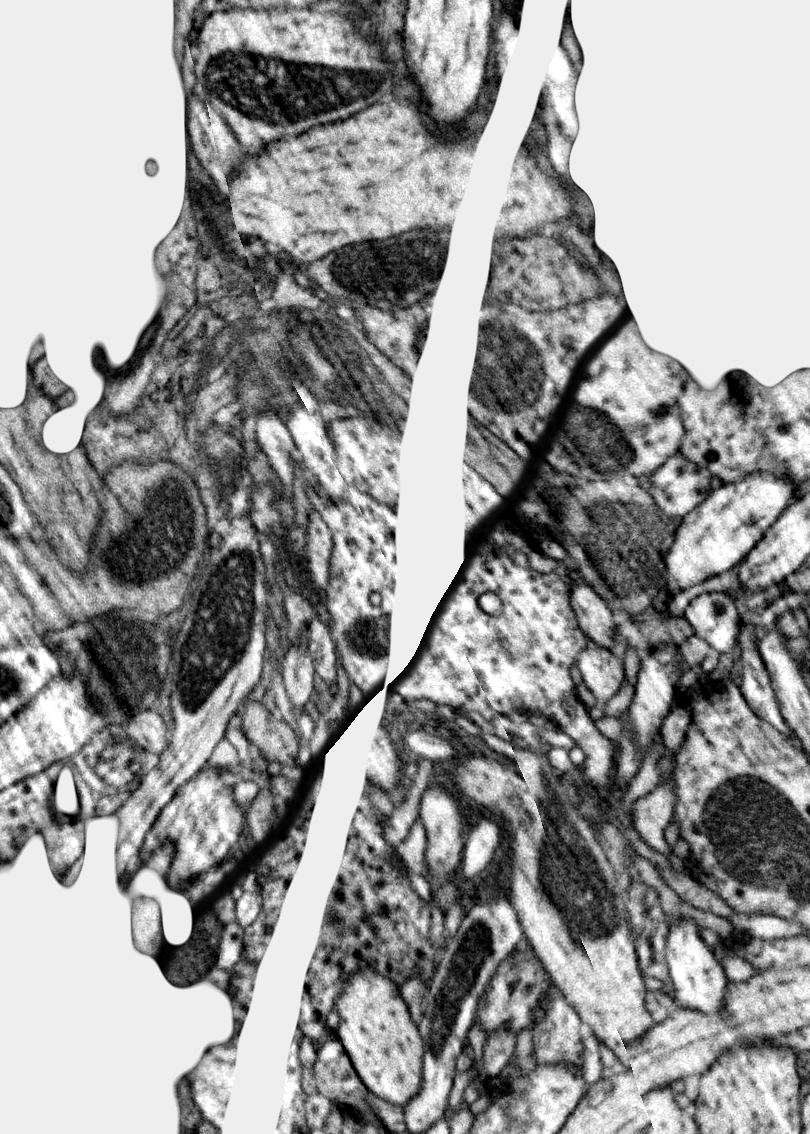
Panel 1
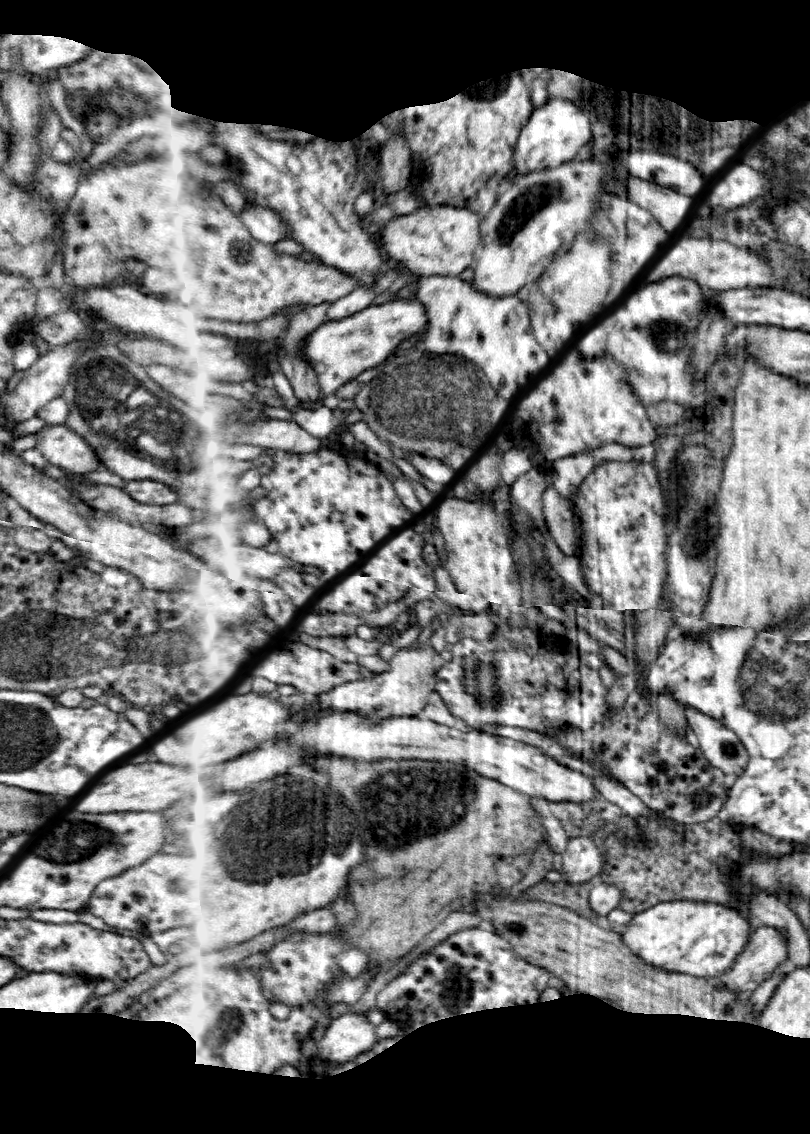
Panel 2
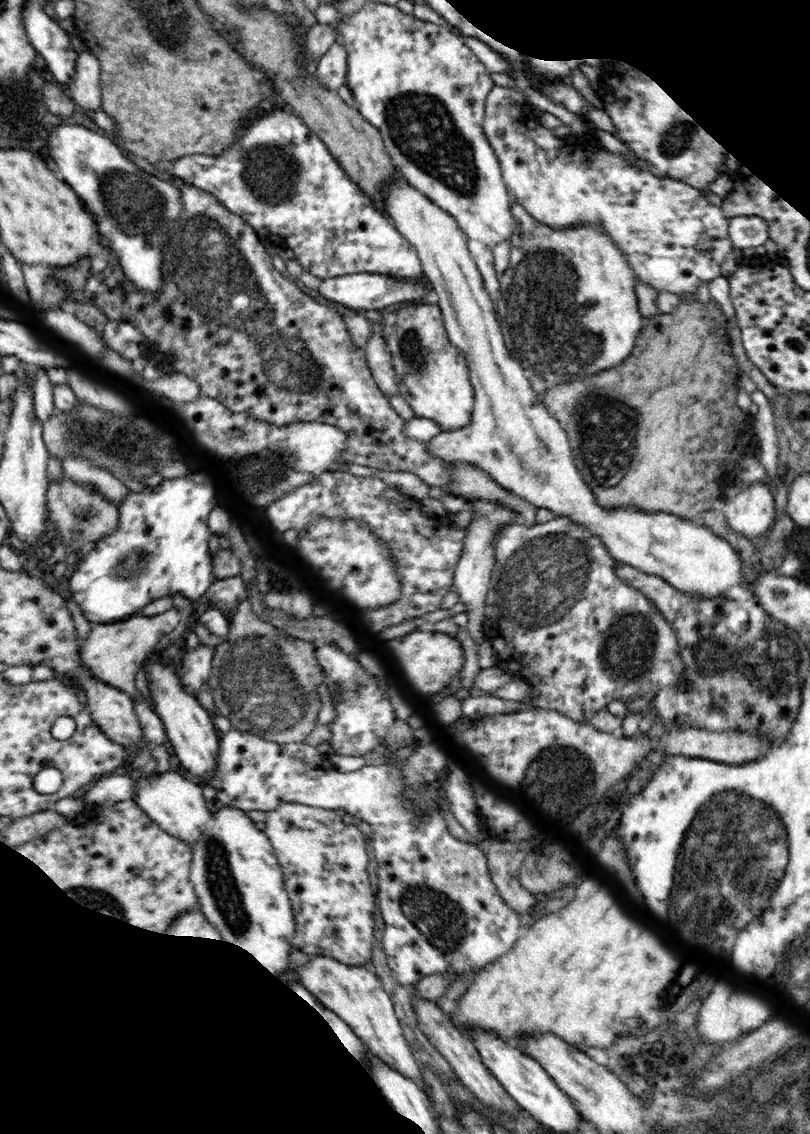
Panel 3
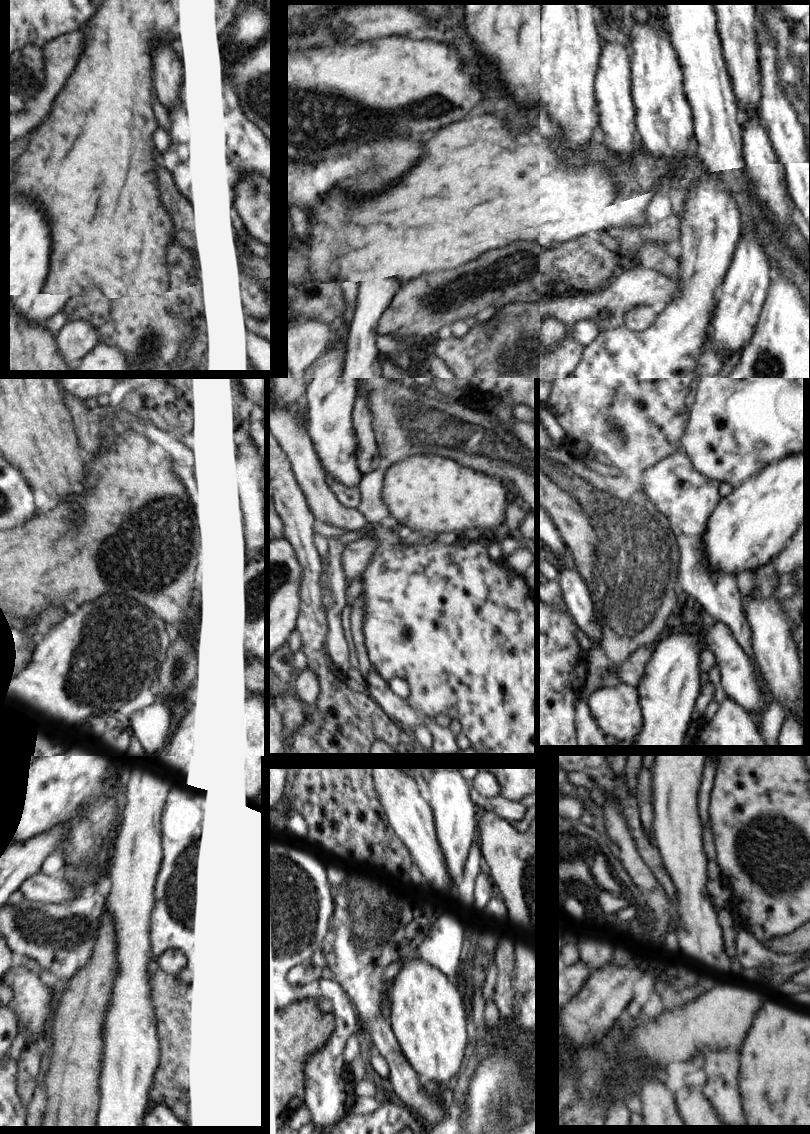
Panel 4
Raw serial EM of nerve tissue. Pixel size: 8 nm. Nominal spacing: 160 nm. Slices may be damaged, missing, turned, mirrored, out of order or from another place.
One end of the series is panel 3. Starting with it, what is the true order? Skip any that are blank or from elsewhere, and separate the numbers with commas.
3, 2, 4, 1

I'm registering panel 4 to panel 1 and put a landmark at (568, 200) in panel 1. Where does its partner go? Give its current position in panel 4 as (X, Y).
(565, 209)

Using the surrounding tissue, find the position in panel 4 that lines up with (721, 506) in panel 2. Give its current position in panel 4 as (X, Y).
(543, 237)

